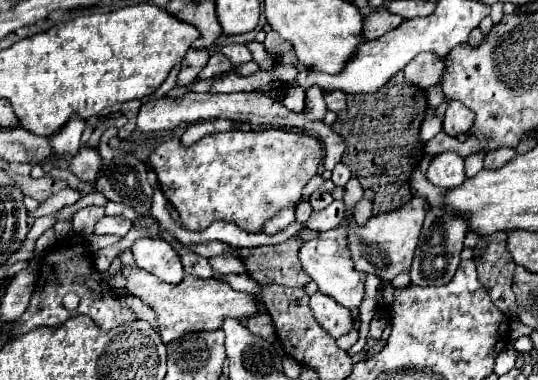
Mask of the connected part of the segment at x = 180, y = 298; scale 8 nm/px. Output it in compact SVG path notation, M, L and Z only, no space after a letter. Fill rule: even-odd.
M122 265L122 275L126 279L126 291L138 299L142 299L154 313L158 321L158 333L162 339L178 339L184 333L192 331L212 331L222 327L224 317L250 317L258 311L256 299L250 293L234 291L224 279L198 279L194 275L186 275L182 283L172 285L156 279L140 267Z

